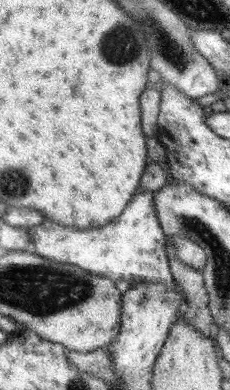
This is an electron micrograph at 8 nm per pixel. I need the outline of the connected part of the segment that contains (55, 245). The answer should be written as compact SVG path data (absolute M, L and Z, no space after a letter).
M140 190L131 200L122 215L113 221L92 228L61 226L46 220L41 225L27 228L31 234L31 252L44 259L79 267L95 275L103 275L112 281L121 279L130 285L141 283L161 283L175 287L170 271L170 255L166 251L166 232L159 224L155 212L155 192Z

